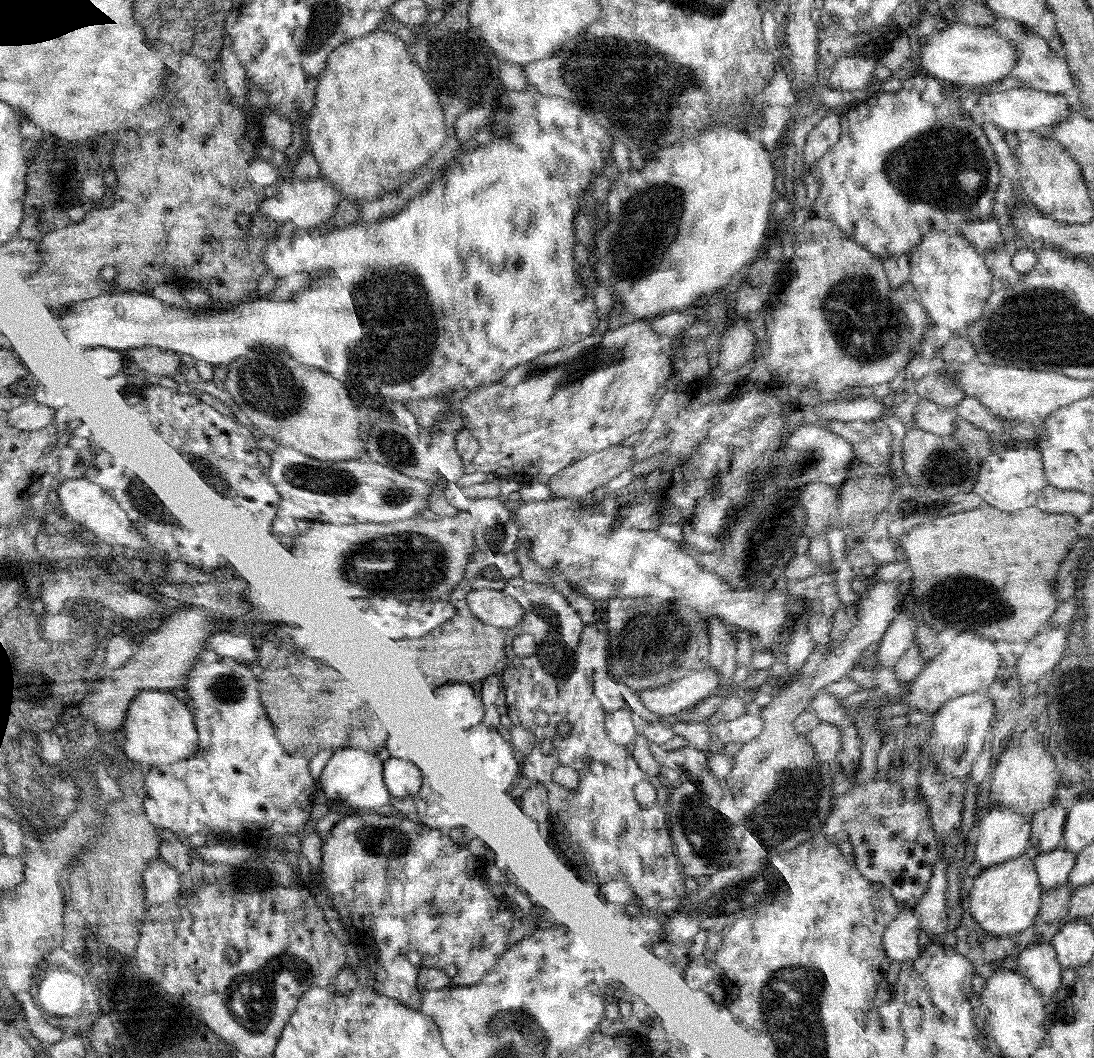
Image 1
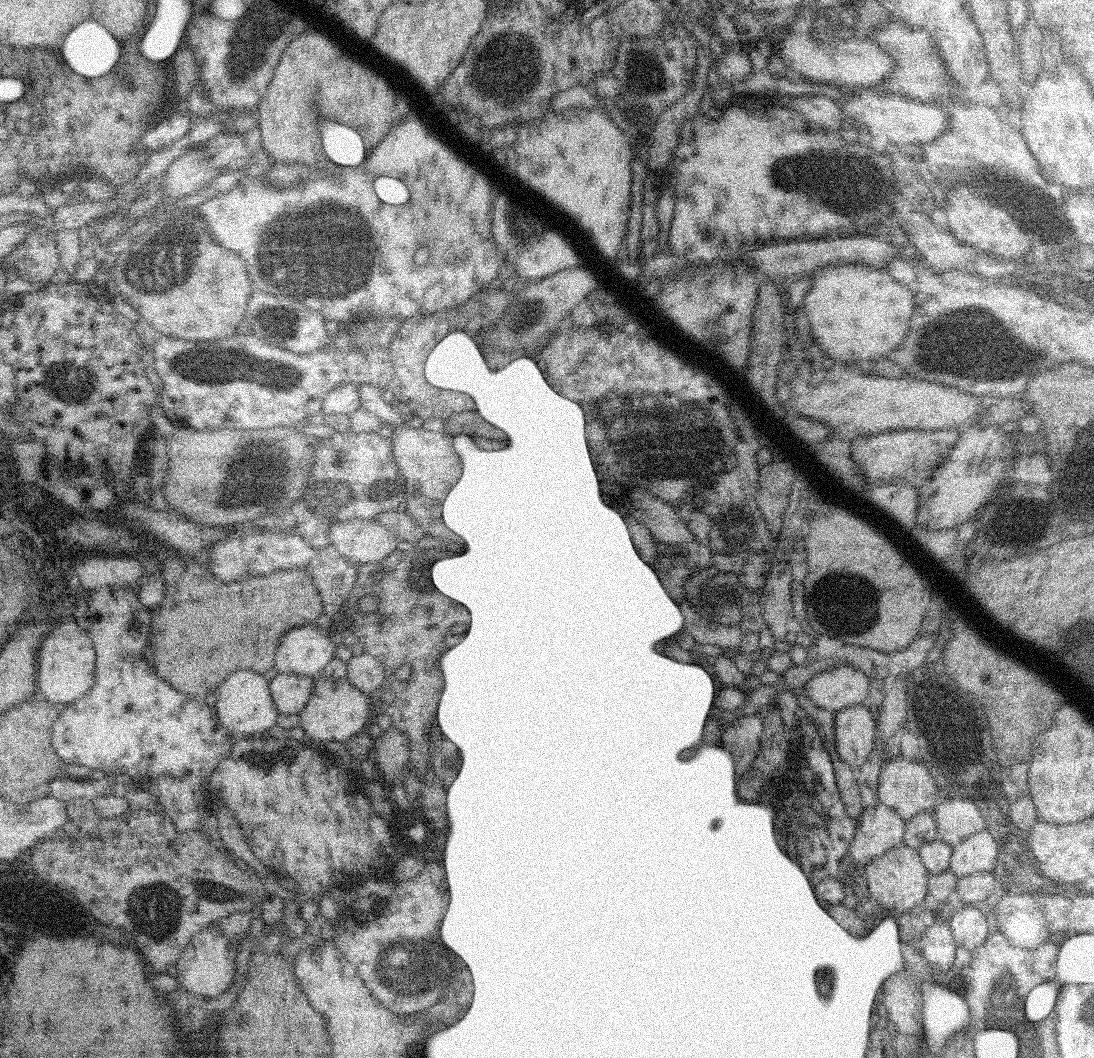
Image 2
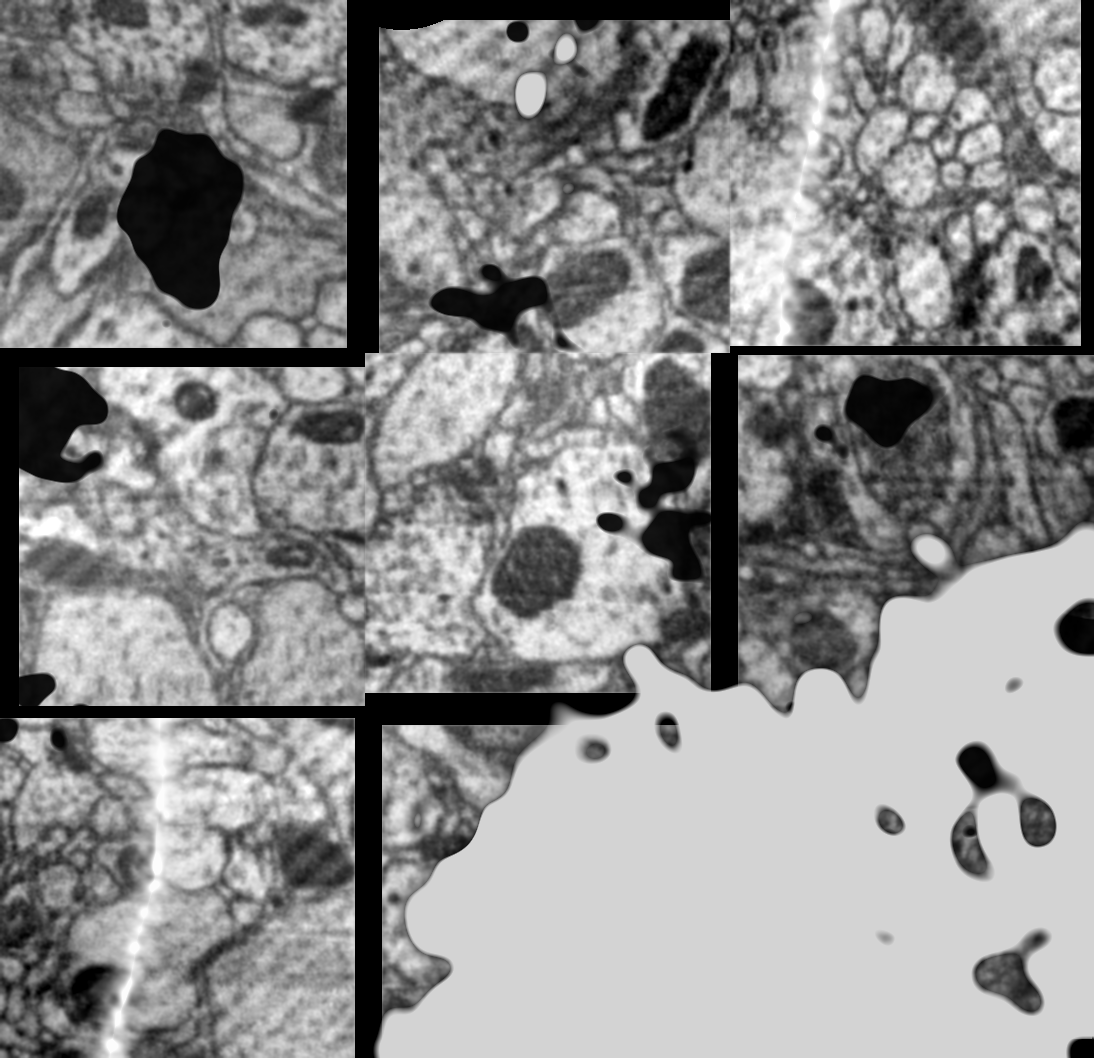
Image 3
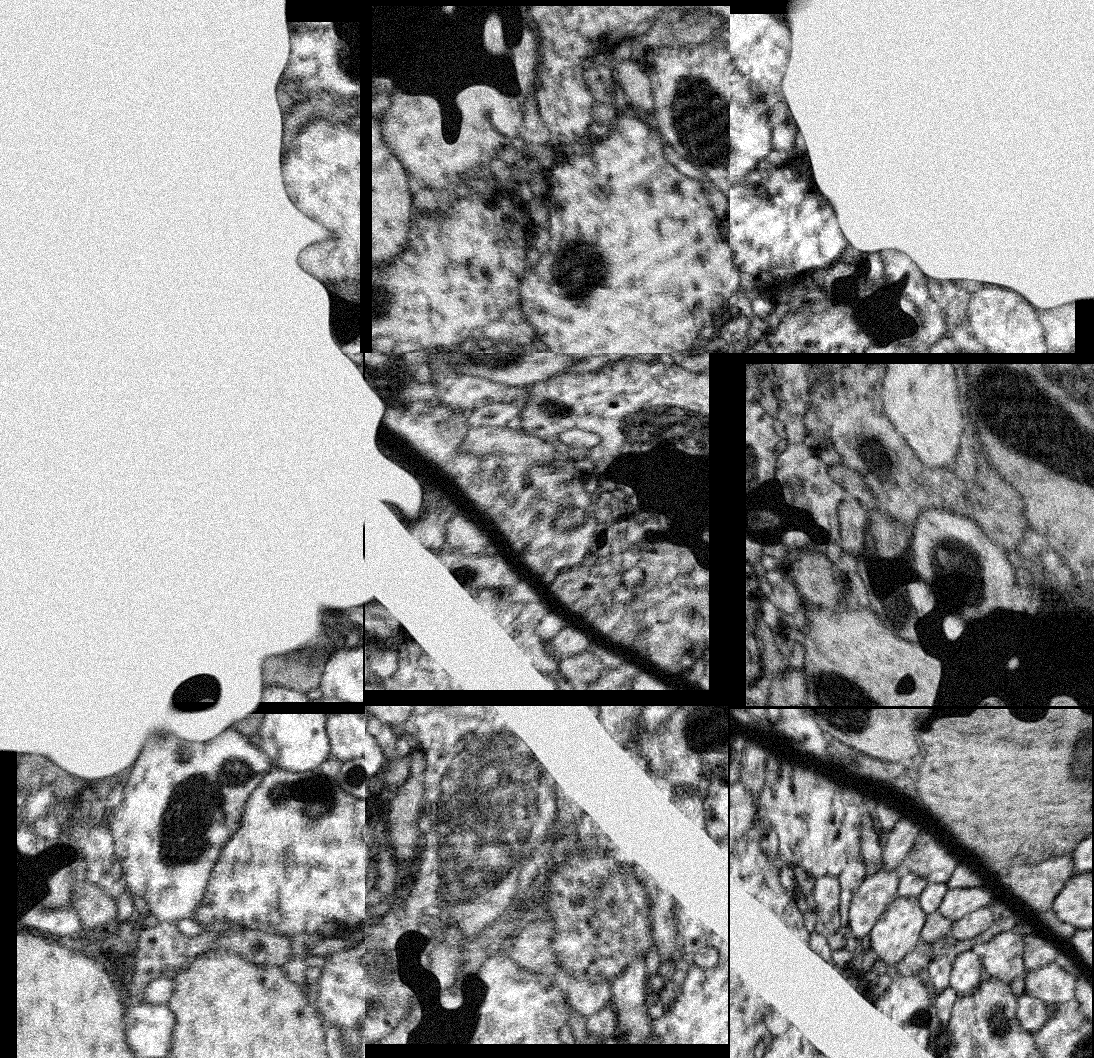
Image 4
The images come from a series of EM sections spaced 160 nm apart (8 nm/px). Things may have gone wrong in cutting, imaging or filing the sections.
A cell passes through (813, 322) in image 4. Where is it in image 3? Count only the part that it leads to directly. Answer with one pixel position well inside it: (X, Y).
(115, 737)

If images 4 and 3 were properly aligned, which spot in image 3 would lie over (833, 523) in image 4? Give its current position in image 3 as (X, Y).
(71, 833)

